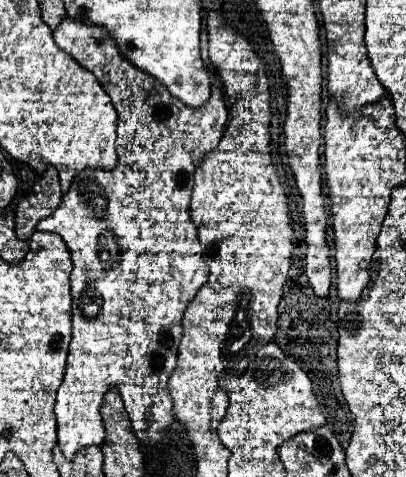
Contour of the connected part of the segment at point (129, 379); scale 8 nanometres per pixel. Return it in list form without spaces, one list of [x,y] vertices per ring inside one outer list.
[[[65,18],[53,36],[55,44],[63,52],[75,58],[85,70],[93,72],[103,90],[111,96],[119,116],[115,140],[119,156],[117,166],[109,172],[87,168],[77,174],[59,208],[37,224],[37,230],[41,232],[59,234],[73,260],[73,340],[69,346],[65,378],[57,390],[55,402],[59,448],[67,460],[73,460],[79,450],[105,444],[107,434],[99,410],[103,396],[115,388],[123,396],[125,410],[129,412],[131,426],[141,448],[149,454],[155,444],[167,436],[173,422],[173,402],[167,390],[167,378],[175,368],[177,346],[183,334],[181,316],[209,278],[209,268],[201,258],[197,228],[189,216],[189,198],[197,164],[201,164],[201,160],[219,144],[225,132],[227,106],[215,84],[211,88],[209,102],[199,110],[177,102],[177,98],[173,98],[155,78],[137,70],[119,54],[105,28],[91,24],[85,26],[83,22]]]

